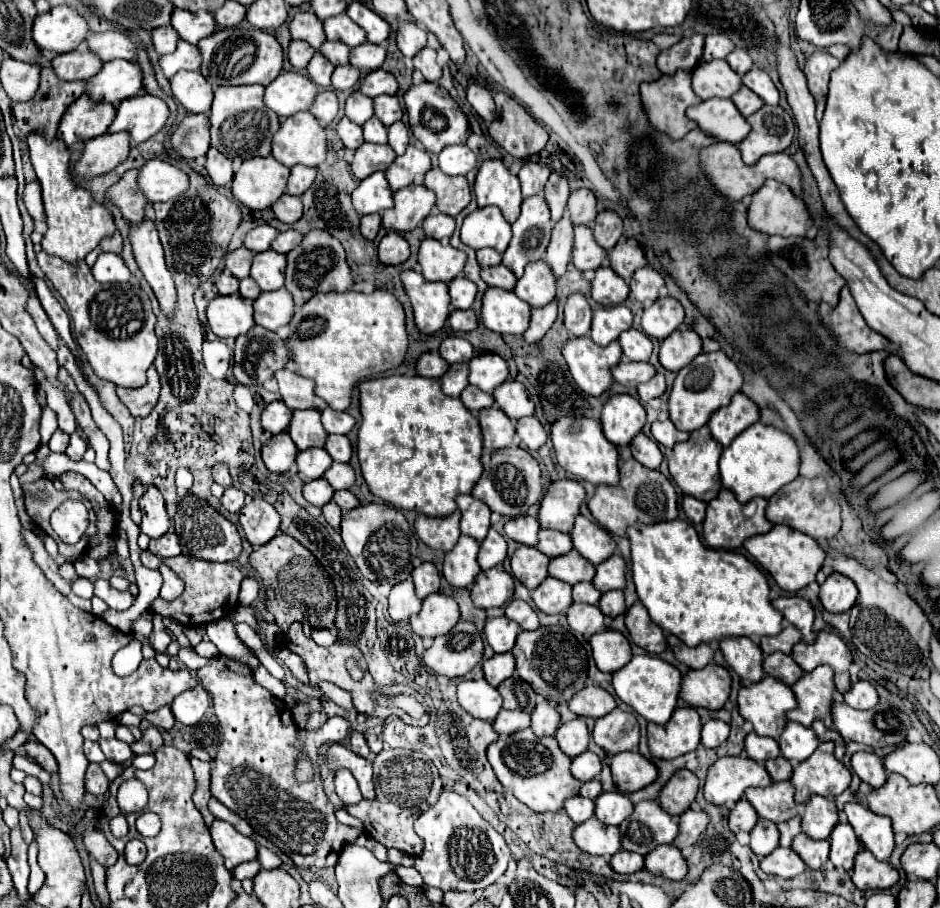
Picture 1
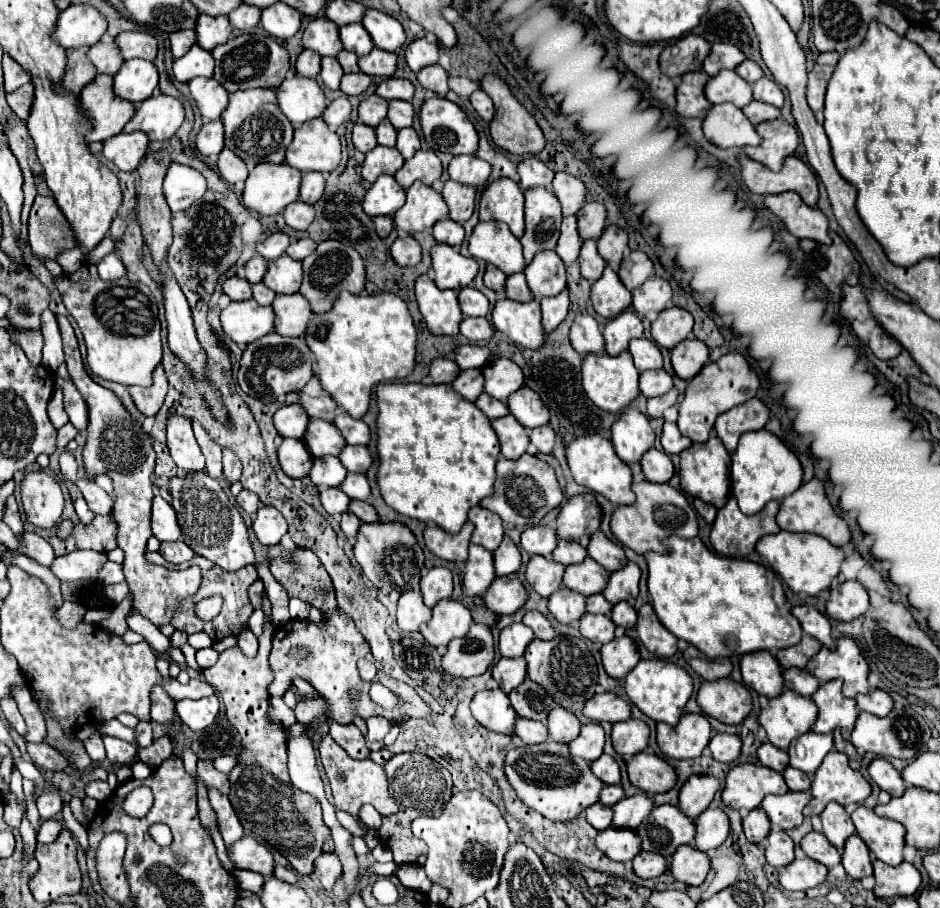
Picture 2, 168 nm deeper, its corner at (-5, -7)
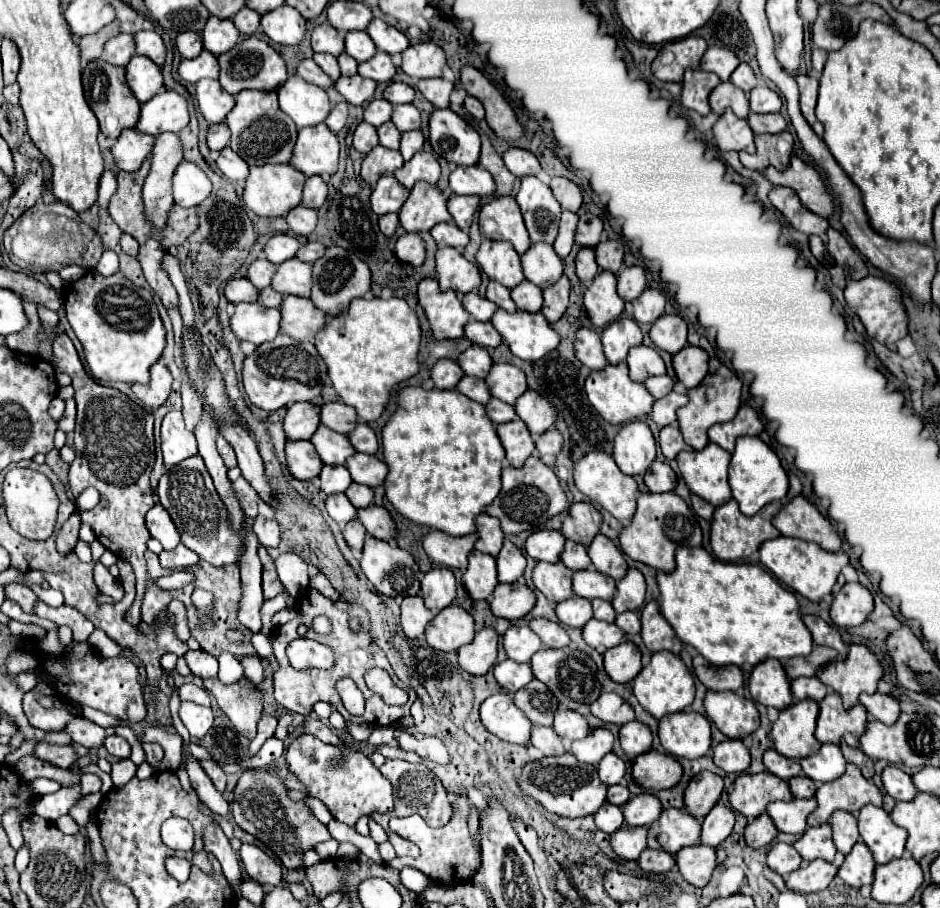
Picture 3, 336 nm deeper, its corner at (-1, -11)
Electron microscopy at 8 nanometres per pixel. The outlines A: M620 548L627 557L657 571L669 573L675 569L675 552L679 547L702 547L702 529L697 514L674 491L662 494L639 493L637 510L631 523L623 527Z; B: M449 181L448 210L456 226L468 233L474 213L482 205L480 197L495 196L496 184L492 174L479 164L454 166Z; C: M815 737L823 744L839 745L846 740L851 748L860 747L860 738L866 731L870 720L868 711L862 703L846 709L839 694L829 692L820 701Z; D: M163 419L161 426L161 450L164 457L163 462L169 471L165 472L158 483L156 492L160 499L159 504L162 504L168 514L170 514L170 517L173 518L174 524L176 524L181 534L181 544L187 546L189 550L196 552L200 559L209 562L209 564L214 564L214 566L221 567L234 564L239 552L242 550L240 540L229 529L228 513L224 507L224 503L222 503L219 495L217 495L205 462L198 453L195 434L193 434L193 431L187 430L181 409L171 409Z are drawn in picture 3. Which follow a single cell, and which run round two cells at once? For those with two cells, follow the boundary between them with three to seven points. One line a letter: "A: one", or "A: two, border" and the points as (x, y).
A: one
B: two, border (449, 192), (475, 194), (479, 197)
C: one
D: two, border (197, 453), (176, 462), (168, 468)

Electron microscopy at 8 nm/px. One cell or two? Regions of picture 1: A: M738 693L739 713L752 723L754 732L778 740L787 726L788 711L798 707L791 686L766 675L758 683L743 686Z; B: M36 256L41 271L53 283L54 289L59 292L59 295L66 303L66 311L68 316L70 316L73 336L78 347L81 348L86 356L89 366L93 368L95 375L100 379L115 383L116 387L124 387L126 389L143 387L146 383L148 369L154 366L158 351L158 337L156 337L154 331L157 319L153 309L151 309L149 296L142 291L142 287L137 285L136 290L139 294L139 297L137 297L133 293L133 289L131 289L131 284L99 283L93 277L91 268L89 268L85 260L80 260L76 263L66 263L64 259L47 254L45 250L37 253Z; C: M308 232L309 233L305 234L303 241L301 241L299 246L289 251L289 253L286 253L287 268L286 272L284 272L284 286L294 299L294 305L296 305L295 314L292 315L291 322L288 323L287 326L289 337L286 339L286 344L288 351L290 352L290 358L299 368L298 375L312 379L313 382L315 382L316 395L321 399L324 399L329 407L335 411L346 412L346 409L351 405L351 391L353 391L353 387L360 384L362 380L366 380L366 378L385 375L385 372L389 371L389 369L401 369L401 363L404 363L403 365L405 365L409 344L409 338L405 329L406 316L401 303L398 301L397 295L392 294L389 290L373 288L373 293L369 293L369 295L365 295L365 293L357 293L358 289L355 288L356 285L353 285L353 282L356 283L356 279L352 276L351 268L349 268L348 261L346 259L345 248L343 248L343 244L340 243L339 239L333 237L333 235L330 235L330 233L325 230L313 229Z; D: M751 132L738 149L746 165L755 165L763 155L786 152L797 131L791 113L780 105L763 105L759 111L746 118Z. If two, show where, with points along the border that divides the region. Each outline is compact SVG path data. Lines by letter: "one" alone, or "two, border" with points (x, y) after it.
A: one
B: one
C: two, border (355, 288), (345, 291), (329, 290), (317, 292), (296, 308)
D: one

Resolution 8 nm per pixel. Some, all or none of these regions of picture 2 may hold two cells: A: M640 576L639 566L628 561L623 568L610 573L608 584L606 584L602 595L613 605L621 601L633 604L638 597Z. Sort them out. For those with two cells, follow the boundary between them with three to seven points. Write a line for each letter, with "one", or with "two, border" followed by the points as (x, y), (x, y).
A: one

